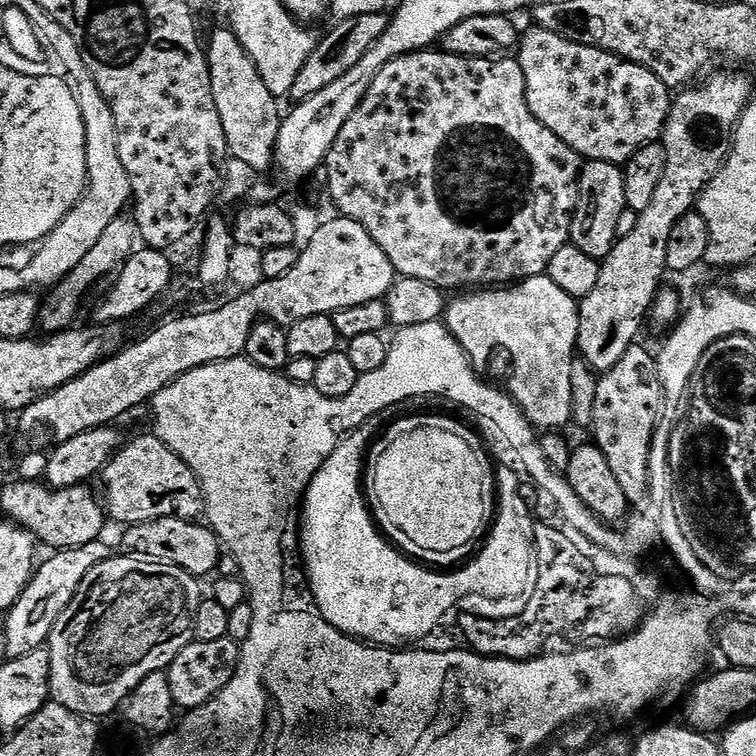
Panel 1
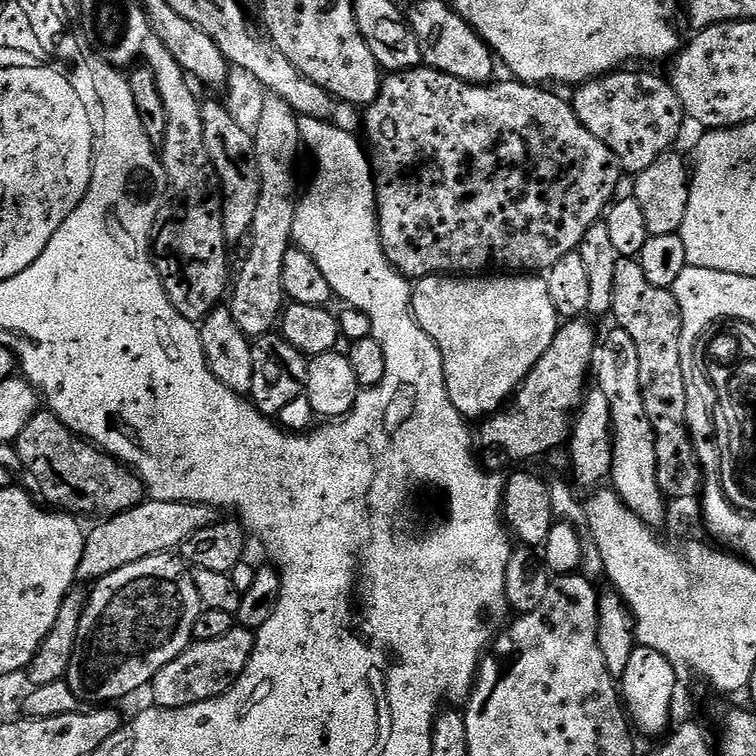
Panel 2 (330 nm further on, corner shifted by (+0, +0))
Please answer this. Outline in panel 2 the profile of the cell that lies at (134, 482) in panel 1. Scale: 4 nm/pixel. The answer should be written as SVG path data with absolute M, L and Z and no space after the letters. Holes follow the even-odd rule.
M50 411L37 412L16 440L14 451L25 470L36 479L41 494L49 500L47 503L57 509L72 514L101 512L99 515L107 518L130 510L145 499L145 486L133 469L71 432Z

